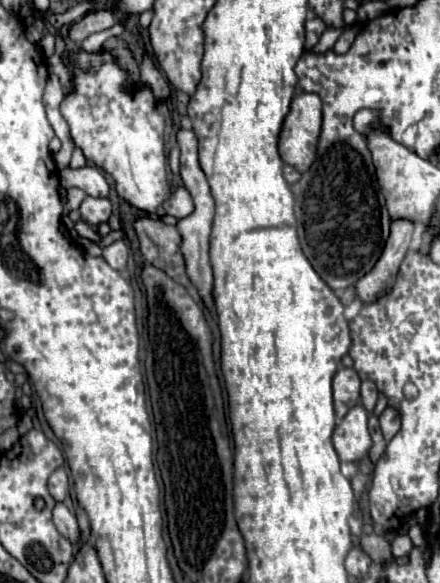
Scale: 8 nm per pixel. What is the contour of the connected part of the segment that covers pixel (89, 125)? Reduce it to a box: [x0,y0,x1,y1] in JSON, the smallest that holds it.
[62,54,170,216]

